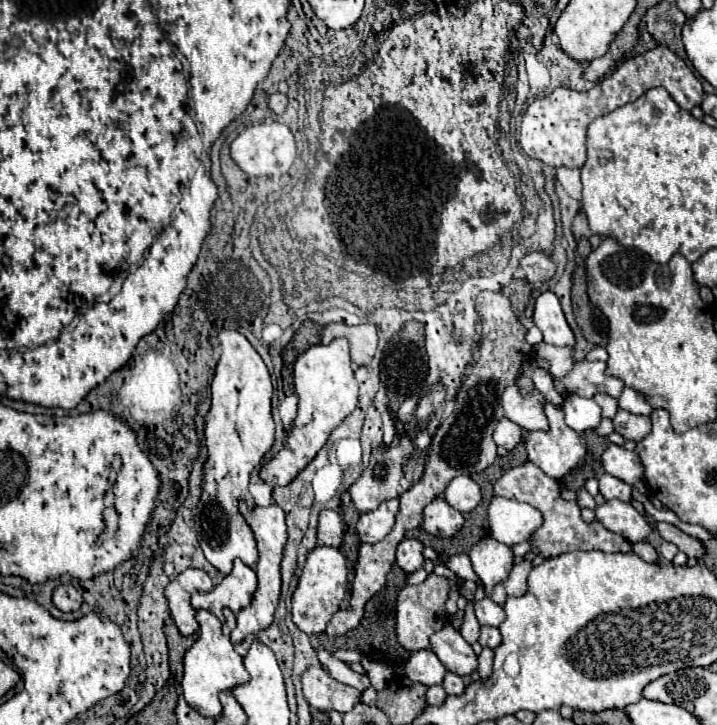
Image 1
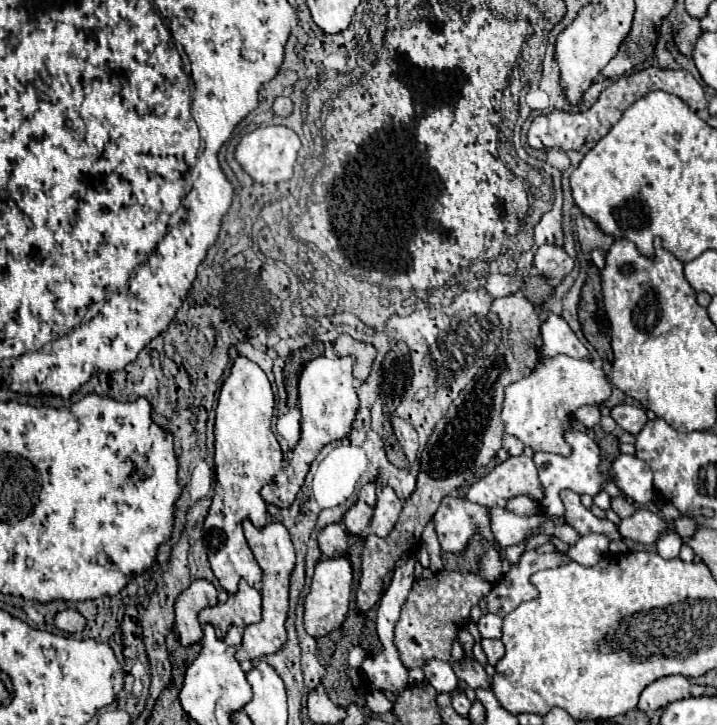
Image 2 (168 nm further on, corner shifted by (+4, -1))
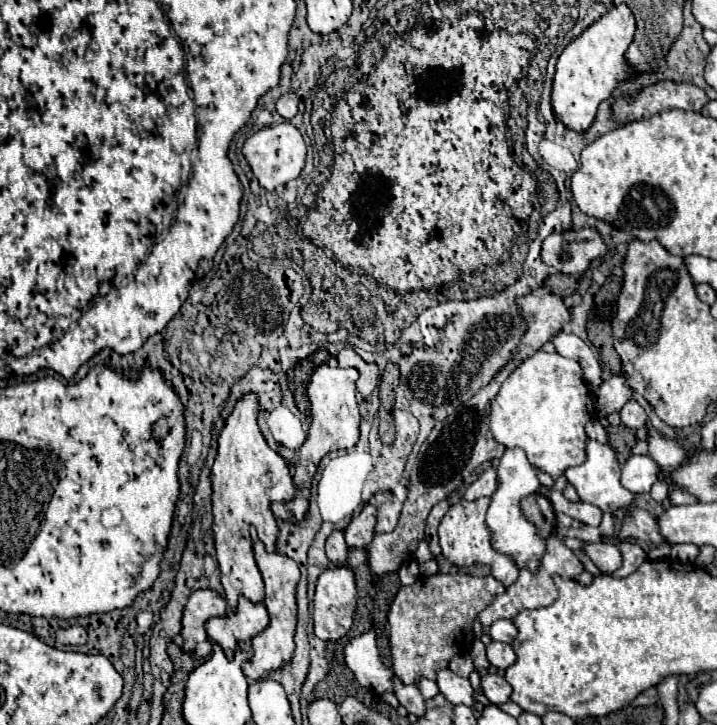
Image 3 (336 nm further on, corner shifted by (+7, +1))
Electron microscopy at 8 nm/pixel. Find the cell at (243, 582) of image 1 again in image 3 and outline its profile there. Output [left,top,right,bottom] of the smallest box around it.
[205,596,269,652]

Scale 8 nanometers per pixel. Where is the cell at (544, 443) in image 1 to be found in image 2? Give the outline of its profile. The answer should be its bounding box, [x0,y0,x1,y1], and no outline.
[534,430,614,516]

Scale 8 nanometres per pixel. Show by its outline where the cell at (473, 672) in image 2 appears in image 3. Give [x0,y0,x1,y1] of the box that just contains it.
[481,674,511,704]

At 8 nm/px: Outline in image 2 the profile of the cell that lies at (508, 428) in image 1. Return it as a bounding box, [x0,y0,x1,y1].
[502,434,524,456]

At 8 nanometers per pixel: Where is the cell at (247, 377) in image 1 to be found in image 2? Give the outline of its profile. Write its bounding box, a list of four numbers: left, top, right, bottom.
[204,356,284,594]

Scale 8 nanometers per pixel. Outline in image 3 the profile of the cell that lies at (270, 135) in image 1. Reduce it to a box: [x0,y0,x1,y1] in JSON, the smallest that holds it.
[241,122,307,190]

